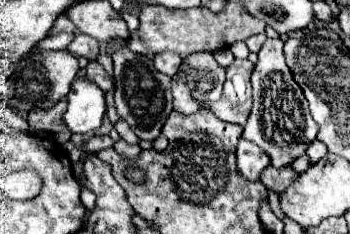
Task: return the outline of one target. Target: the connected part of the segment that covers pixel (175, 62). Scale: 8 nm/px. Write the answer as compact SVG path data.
M157 53L157 57L153 57L155 69L165 73L167 77L173 77L181 65L181 57L177 57L177 53Z

